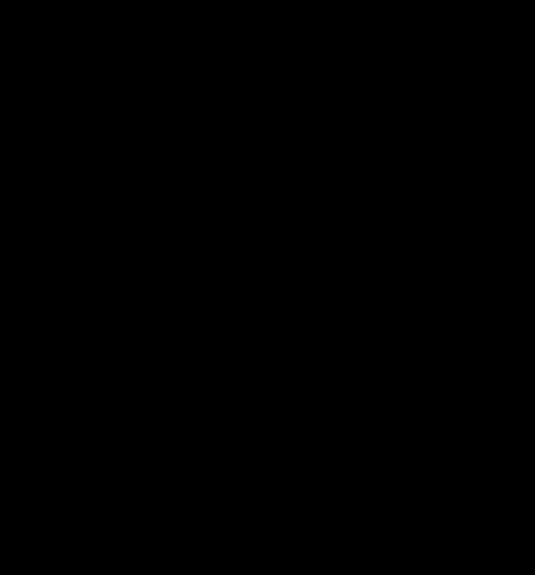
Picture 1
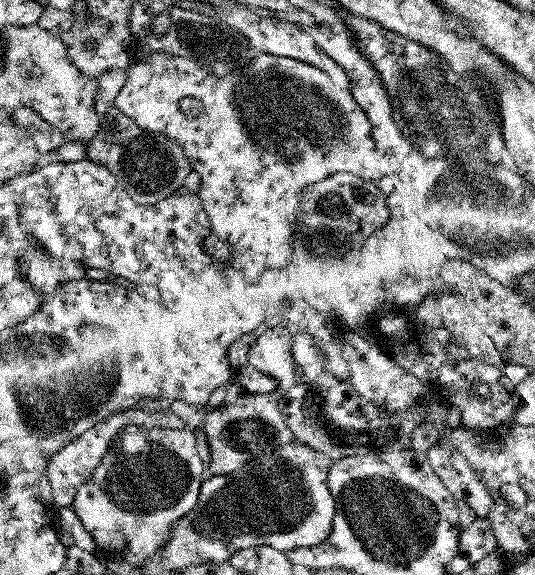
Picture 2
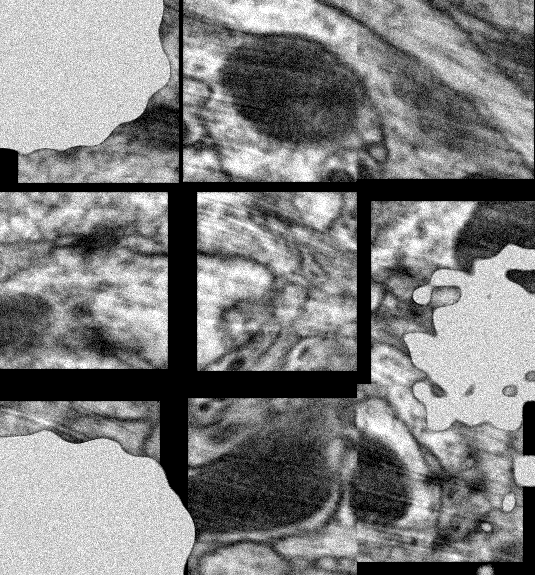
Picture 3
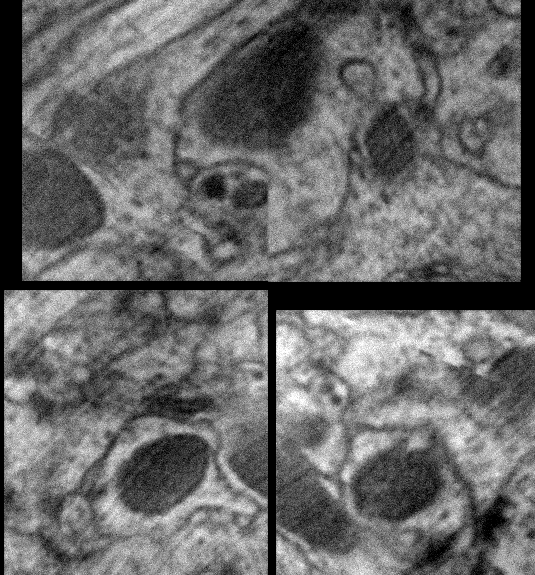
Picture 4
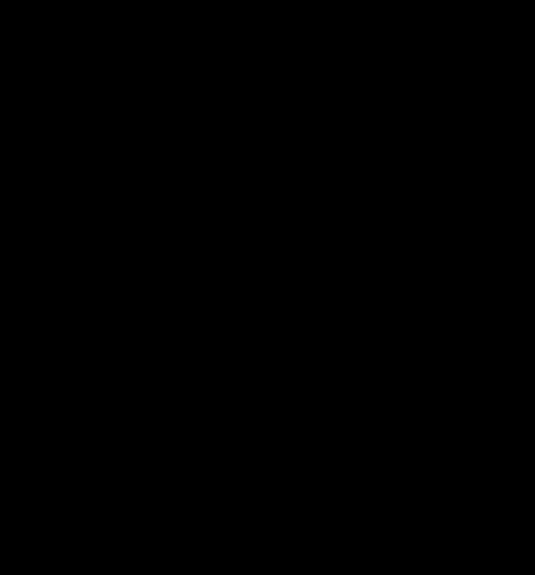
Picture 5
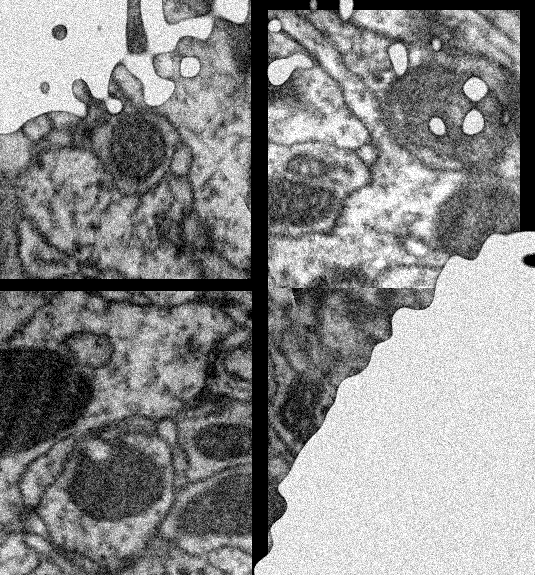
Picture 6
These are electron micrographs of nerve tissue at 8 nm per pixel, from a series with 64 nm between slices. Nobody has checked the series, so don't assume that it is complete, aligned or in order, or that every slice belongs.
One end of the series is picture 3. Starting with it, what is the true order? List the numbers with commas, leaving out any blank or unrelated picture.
3, 4, 2, 6

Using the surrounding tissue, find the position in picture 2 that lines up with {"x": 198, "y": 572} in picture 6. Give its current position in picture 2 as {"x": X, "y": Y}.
{"x": 227, "y": 571}

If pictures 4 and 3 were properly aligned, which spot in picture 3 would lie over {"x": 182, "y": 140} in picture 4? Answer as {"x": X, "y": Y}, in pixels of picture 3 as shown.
{"x": 372, "y": 123}

